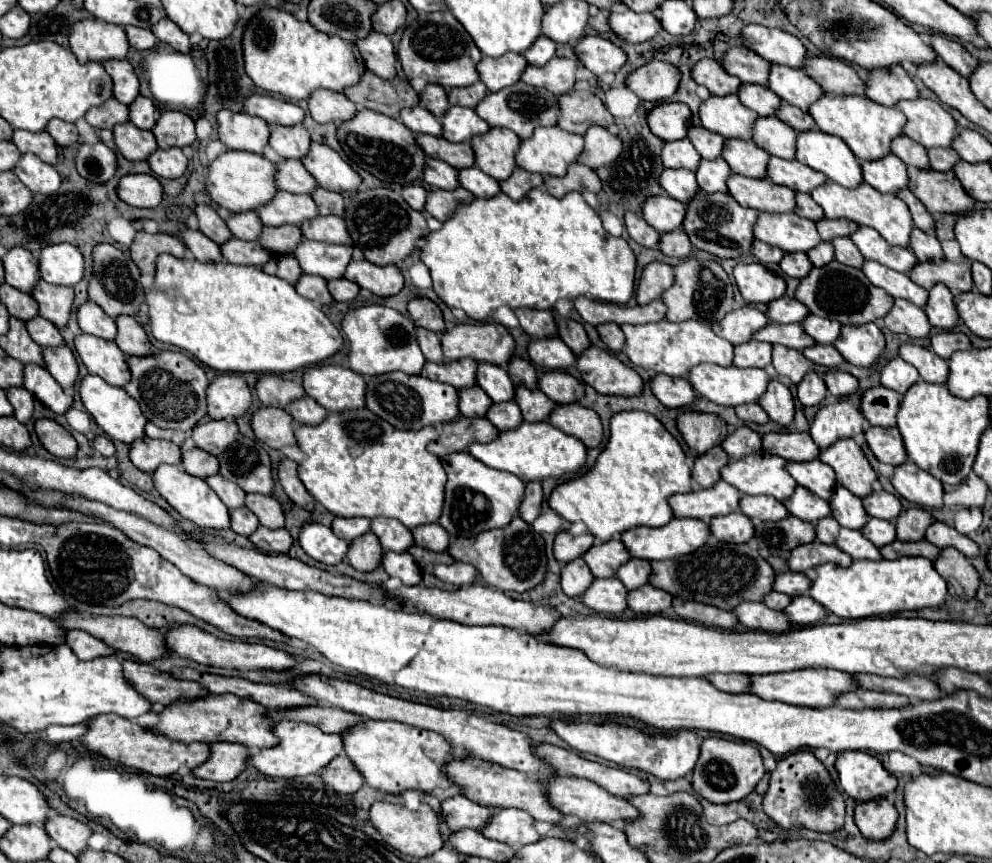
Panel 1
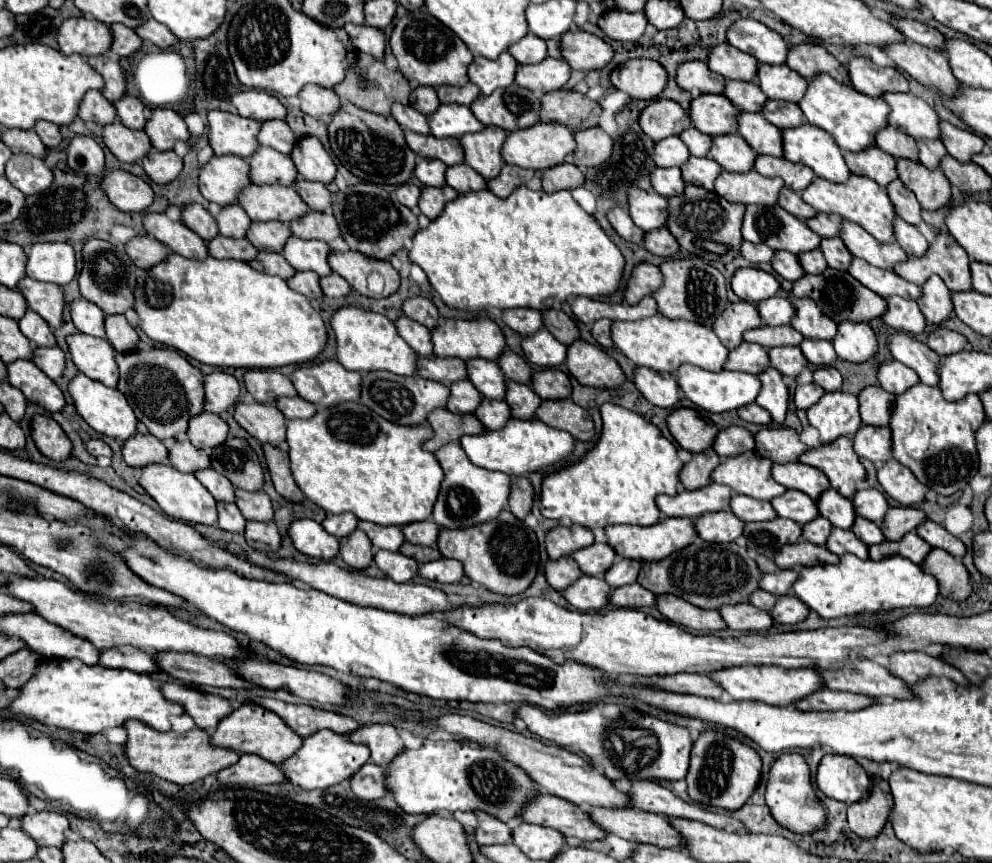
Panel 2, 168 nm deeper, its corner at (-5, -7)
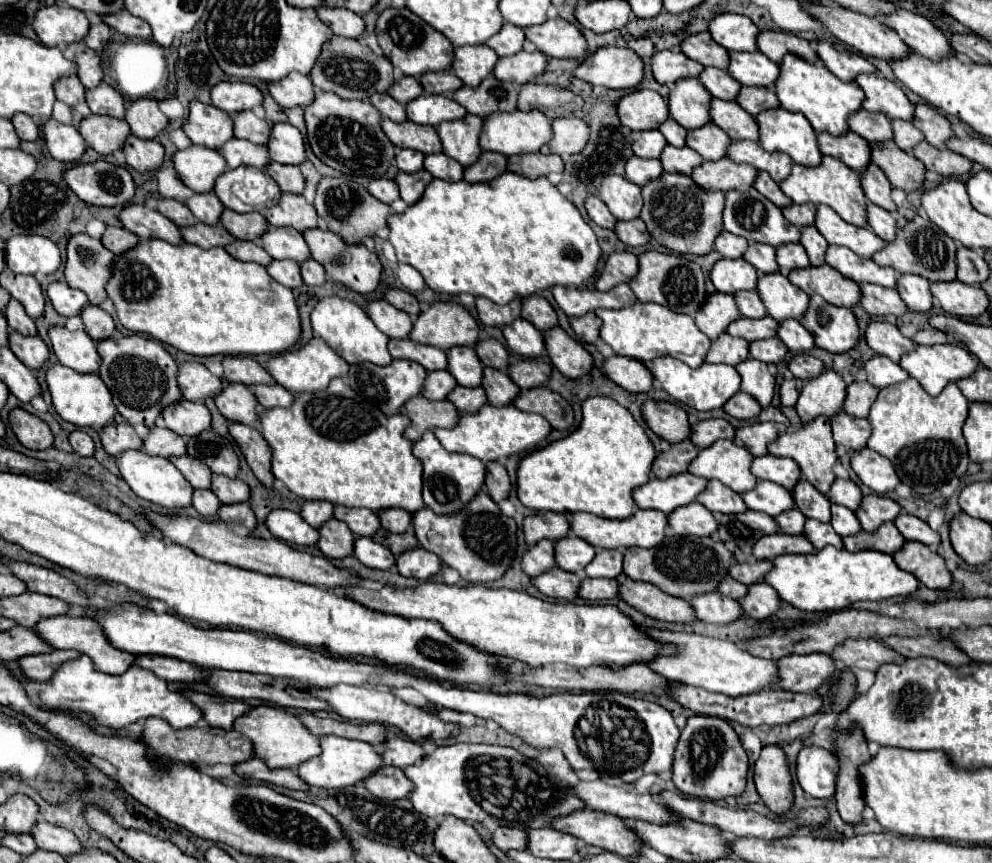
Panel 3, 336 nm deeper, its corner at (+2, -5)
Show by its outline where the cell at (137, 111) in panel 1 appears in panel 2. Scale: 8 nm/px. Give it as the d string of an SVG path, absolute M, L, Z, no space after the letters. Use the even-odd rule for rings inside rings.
M124 96L122 100L118 100L114 104L118 118L122 120L122 124L130 130L144 130L146 126L146 106L134 98L134 96Z

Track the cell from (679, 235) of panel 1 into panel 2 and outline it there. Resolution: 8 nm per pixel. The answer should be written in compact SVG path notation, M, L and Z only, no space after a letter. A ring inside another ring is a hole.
M658 228L656 232L648 232L644 238L644 246L662 258L674 258L680 252L680 246L676 244L674 236L668 232L668 228Z

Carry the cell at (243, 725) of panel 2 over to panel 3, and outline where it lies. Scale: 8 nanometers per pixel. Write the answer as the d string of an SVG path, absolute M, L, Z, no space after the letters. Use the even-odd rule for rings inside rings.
M271 706L251 708L247 714L237 718L235 730L247 734L247 738L253 740L255 756L259 756L271 768L293 768L295 770L299 764L321 754L319 738L313 736L293 712L287 712L283 708L271 708Z

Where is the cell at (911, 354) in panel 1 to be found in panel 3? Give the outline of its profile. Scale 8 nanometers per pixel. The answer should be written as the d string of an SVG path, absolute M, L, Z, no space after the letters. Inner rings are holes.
M883 320L867 324L865 342L871 350L875 350L875 354L889 356L893 362L899 362L899 358L907 350L915 348L915 344L909 338L905 338L897 326L883 322Z

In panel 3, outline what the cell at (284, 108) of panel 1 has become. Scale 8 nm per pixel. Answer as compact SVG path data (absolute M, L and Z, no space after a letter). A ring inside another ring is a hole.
M219 82L211 88L213 106L235 114L239 110L251 110L263 102L263 94L249 82Z

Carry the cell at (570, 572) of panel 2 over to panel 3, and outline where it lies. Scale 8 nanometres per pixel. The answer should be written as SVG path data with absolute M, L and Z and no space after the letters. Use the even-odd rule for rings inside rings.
M541 540L535 546L529 546L521 556L521 570L527 576L541 574L543 570L549 570L553 566L555 566L555 558L553 558L553 542L551 540Z

